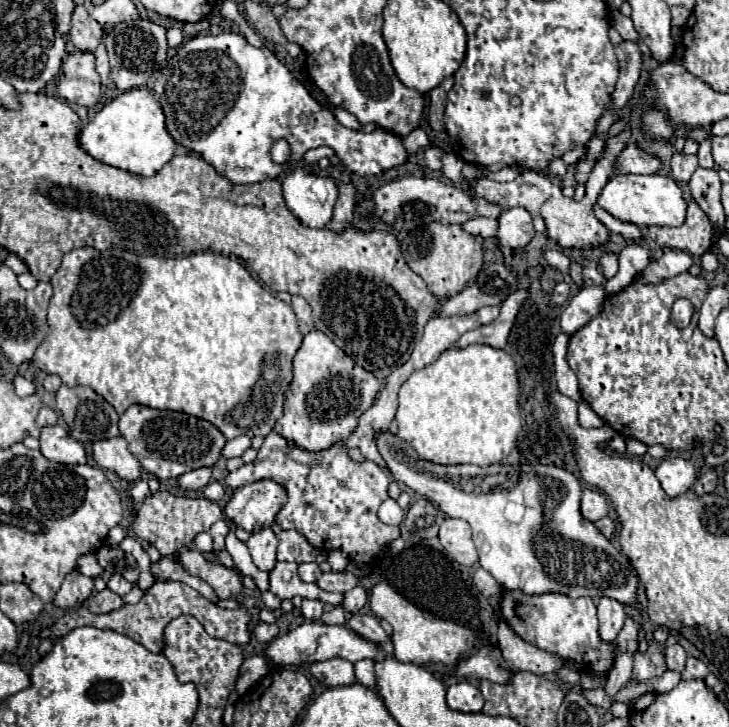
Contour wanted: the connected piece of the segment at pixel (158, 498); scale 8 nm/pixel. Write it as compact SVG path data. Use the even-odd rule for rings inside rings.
M159 490L157 494L149 494L145 498L145 502L141 504L141 508L135 514L135 524L133 530L135 534L149 542L155 544L157 550L165 556L165 554L173 554L177 552L181 546L187 546L189 542L193 542L193 538L199 532L205 532L211 528L211 524L215 524L217 520L223 518L223 510L217 502L207 500L207 498L185 498L185 496L173 496L169 492Z

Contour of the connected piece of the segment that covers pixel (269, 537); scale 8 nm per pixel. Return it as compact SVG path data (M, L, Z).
M261 528L251 534L247 540L247 546L251 550L253 562L259 570L273 570L275 566L275 554L277 554L277 536L271 528Z

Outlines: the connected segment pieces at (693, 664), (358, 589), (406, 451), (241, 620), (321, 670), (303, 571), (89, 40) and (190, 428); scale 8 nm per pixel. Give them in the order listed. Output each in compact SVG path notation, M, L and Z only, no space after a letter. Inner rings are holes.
M689 658L687 660L687 666L685 666L683 674L681 674L681 680L691 680L691 678L701 678L703 680L708 674L709 669L706 664L703 664L697 658Z
M355 586L353 590L349 590L347 594L343 594L343 610L349 614L361 612L361 608L367 604L367 590L363 586Z
M389 430L377 432L375 444L387 464L387 470L399 484L405 484L415 494L435 502L439 510L443 510L443 514L447 514L449 518L461 518L471 524L481 566L505 590L519 590L529 596L541 596L549 592L565 594L571 598L609 596L631 606L637 602L637 576L633 574L633 566L629 564L627 556L621 550L617 550L613 542L607 540L591 520L583 518L581 514L583 486L579 478L575 478L569 470L553 464L547 466L539 464L539 468L531 464L517 464L517 466L493 464L487 468L475 464L453 464L453 466L433 464L419 458L417 452L405 440L401 440L397 434L391 434ZM553 500L561 502L555 504L555 508L547 508L549 506L547 502Z
M173 580L155 582L143 594L143 598L137 604L125 604L123 608L119 608L115 612L109 612L109 614L91 614L85 606L79 606L79 608L67 612L65 616L61 616L55 624L43 628L39 638L49 638L49 640L57 642L61 636L71 632L73 628L93 626L93 628L105 628L105 630L113 630L113 632L125 634L125 636L133 638L135 642L139 642L141 646L145 646L147 650L161 652L163 650L163 630L165 630L165 626L173 618L177 618L181 614L193 614L205 626L207 634L213 636L213 638L235 642L235 644L247 644L249 642L249 612L245 608L237 608L237 610L219 608L217 604L209 602L207 598L203 598L191 586L187 586L183 582L173 582Z
M331 658L319 664L311 664L311 674L327 686L349 686L357 682L353 664L345 658Z
M307 562L307 564L299 564L299 576L303 582L317 582L321 576L321 568L317 562Z
M76 5L71 20L69 38L77 52L91 52L99 46L103 28L89 16L83 5Z
M139 404L131 406L121 416L119 430L127 440L131 454L141 462L143 470L157 476L161 482L169 478L179 478L181 474L195 468L215 466L227 442L219 428L203 418L195 418L173 410L155 410Z

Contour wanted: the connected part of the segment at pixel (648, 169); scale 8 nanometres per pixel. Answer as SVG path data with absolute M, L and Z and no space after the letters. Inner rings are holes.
M641 146L625 148L625 162L617 162L619 172L627 174L657 174L661 170L663 162L659 156L643 150Z

